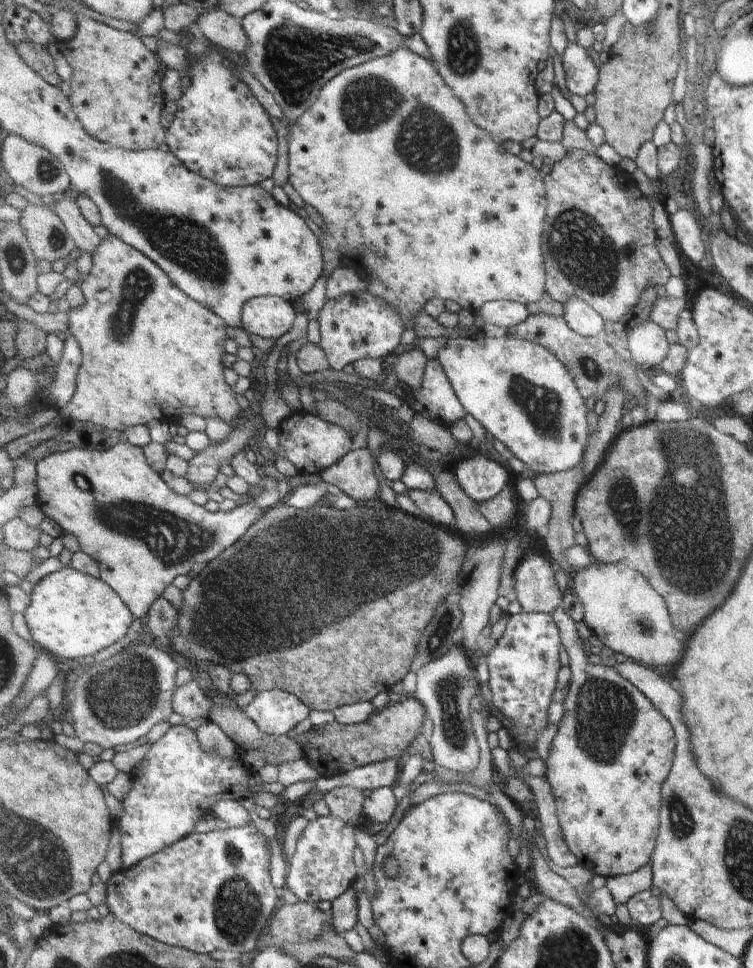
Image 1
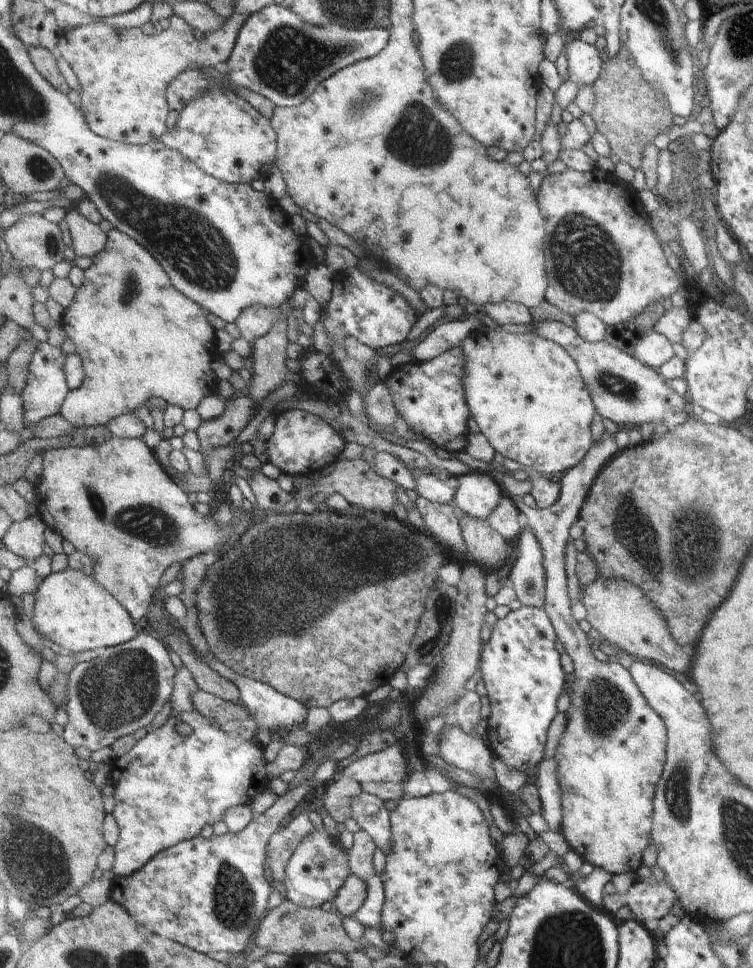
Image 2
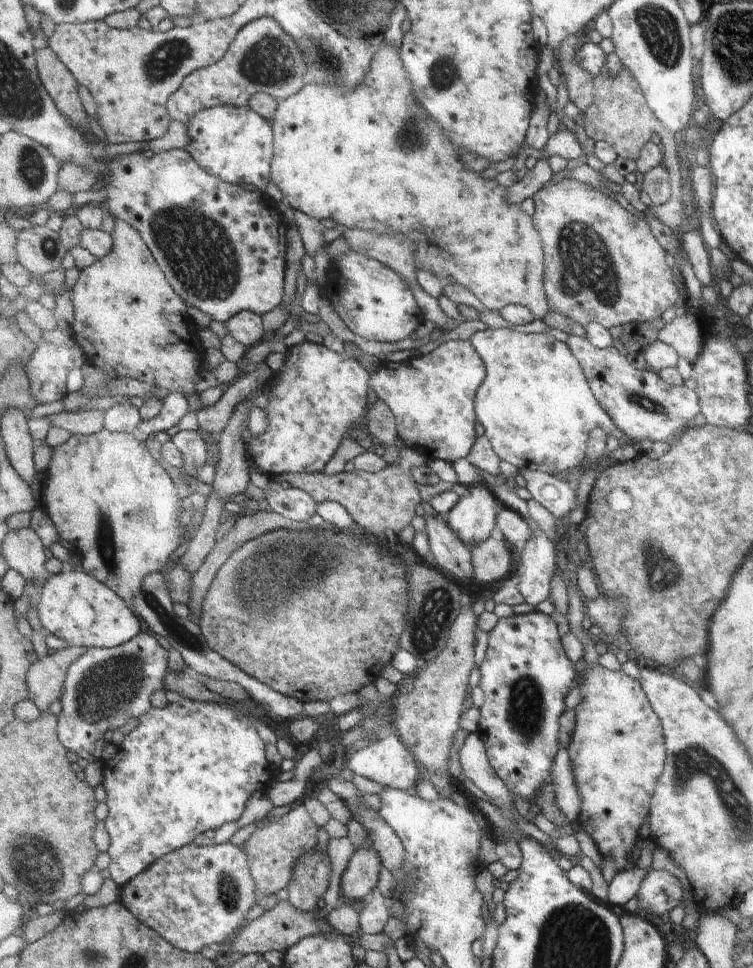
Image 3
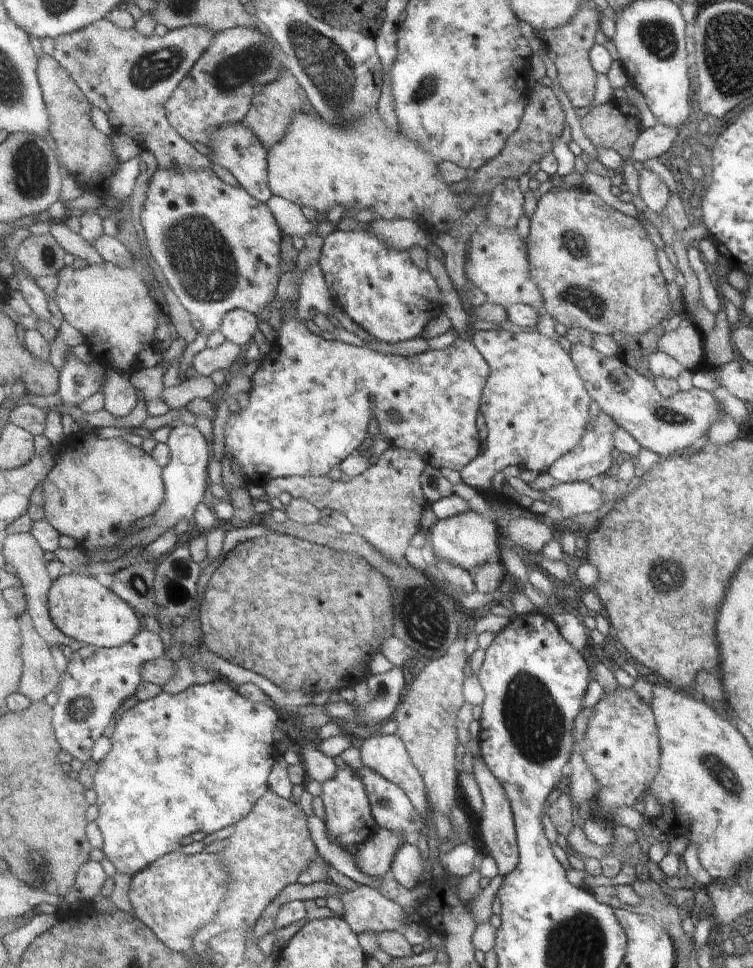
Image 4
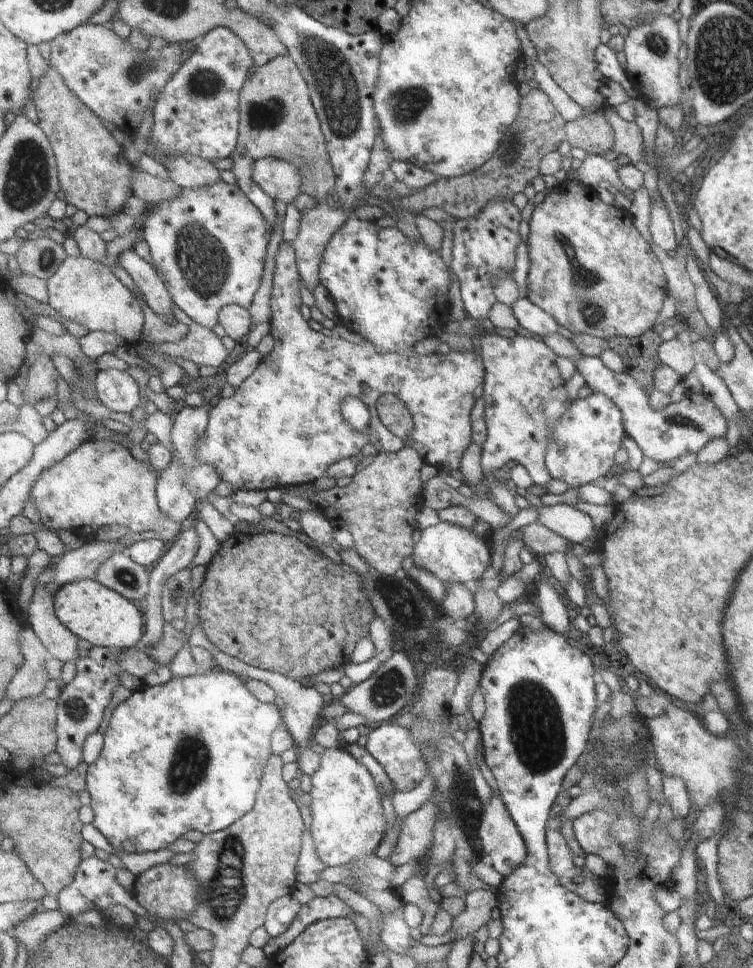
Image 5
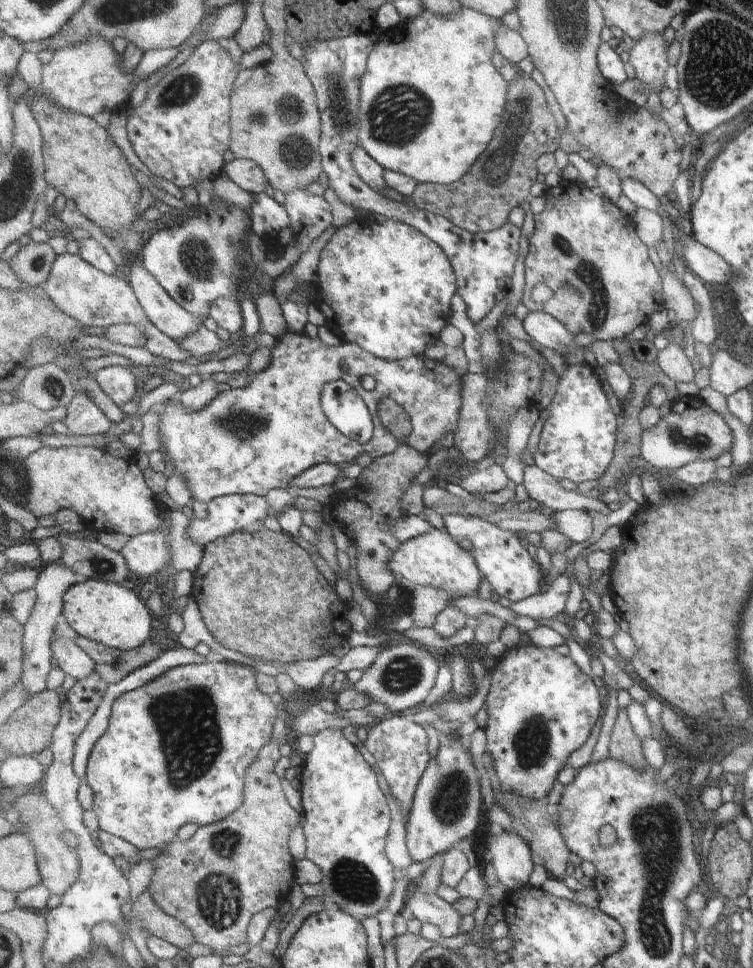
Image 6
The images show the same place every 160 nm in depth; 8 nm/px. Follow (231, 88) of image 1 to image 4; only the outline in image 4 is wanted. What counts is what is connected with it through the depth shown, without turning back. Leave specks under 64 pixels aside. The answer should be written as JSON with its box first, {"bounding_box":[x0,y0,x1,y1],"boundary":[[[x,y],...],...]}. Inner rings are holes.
{"bounding_box":[210,121,273,203],"boundary":[[[243,121],[238,123],[225,123],[218,126],[210,138],[210,152],[212,161],[226,168],[239,182],[240,186],[248,190],[262,203],[267,202],[273,192],[269,184],[270,164],[268,163],[269,152],[266,146],[259,141],[251,127]]]}

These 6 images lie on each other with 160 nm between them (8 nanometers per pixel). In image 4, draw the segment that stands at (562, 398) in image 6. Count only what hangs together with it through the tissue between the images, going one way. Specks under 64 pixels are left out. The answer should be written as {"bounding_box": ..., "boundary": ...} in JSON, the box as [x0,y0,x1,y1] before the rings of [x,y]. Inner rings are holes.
{"bounding_box":[549,410,619,483],"boundary":[[[600,410],[598,417],[590,420],[586,433],[579,444],[565,456],[562,456],[549,470],[551,477],[561,483],[580,483],[607,474],[613,466],[614,430],[619,427],[607,413]]]}

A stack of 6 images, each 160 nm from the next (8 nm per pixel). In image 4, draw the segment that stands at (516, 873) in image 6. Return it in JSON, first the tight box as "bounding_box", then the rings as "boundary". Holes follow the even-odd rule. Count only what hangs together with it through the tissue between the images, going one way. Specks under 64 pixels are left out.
{"bounding_box":[468,754,520,876],"boundary":[[[481,754],[474,758],[468,758],[468,763],[473,768],[473,776],[478,782],[485,803],[484,818],[480,823],[480,834],[488,849],[489,854],[497,861],[500,874],[507,876],[513,869],[517,868],[520,861],[520,850],[518,847],[518,834],[511,801],[506,790],[499,779],[490,771]]]}

